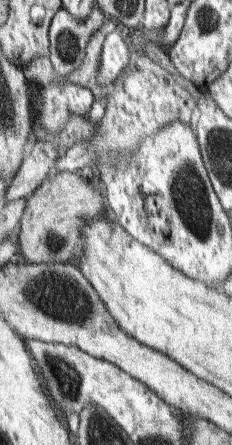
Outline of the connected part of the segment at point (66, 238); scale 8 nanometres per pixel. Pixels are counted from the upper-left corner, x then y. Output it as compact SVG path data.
M57 172L46 179L24 202L25 208L18 227L18 254L16 261L31 264L67 263L80 248L80 230L86 222L107 208L101 189L95 190L89 180L81 177L81 172Z

